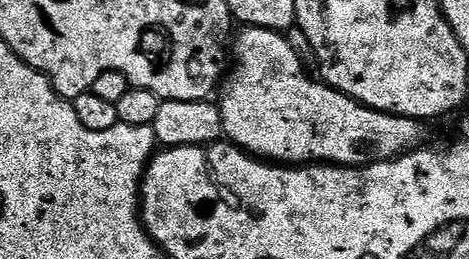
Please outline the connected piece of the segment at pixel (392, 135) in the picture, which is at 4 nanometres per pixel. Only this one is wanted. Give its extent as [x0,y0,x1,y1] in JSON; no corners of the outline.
[220,26,426,167]

